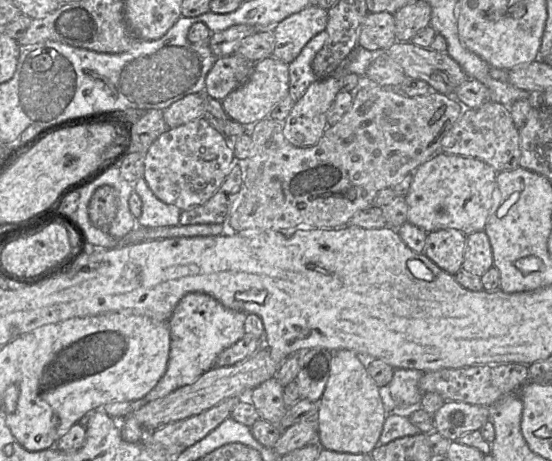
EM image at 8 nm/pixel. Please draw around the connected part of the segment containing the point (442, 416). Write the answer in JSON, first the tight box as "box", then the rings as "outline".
{"box":[433,401,490,442],"outline":[[[445,401],[433,418],[435,430],[451,442],[463,434],[480,430],[490,416],[490,407]]]}

